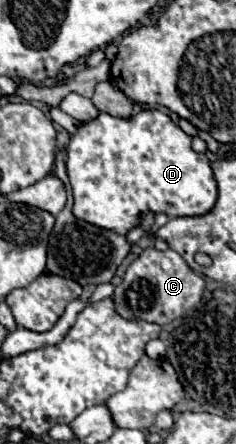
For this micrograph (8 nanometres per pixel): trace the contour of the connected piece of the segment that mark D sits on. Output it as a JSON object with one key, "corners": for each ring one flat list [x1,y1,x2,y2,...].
{"corners":[[155,108,141,110,141,112,137,112,137,114,129,116,129,118,117,118,117,116,101,112,97,118,89,120,89,122,81,122,79,130,71,136,71,142,67,146,67,160,65,160,65,164,67,164,67,176,69,176,69,182,71,182,71,188,73,188,73,200,75,200,73,202,73,214,75,214,75,218,85,220,85,222,89,222,89,224,93,224,97,228,103,228,103,230,113,230,117,234,127,234,129,230,137,228,149,212,153,212,153,214,167,214,171,218,173,216,183,216,183,218,185,216,203,216,203,214,211,212,213,206,215,206,215,202,217,202,217,194,219,194,217,182,215,182,215,176,213,176,213,170,209,166,207,156,195,152,191,148,191,140,193,138,189,134,185,134,179,128,179,124,175,124,171,120,169,114,165,114,161,110,155,110]]}

